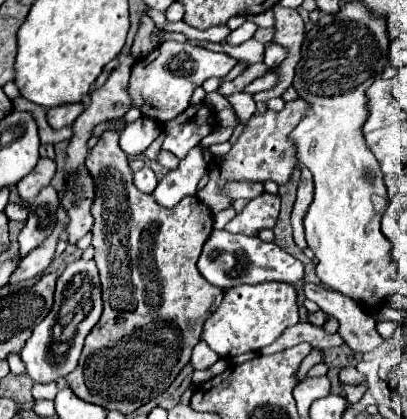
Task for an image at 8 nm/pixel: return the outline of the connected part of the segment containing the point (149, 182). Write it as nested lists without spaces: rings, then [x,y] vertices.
[[[144,166],[142,170],[134,172],[134,184],[138,190],[142,190],[144,194],[152,194],[152,190],[156,188],[158,180],[156,180],[156,174],[150,166]]]

